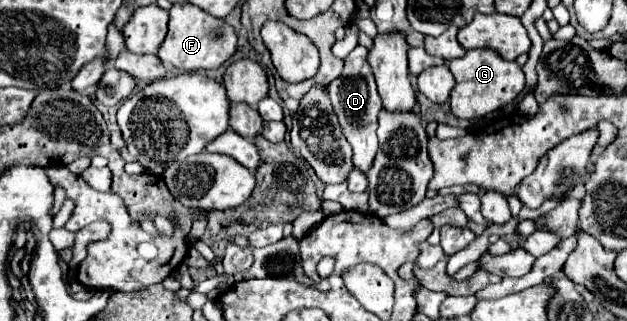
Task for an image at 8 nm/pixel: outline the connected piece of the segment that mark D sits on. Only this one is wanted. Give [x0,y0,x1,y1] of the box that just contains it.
[327,46,381,170]

